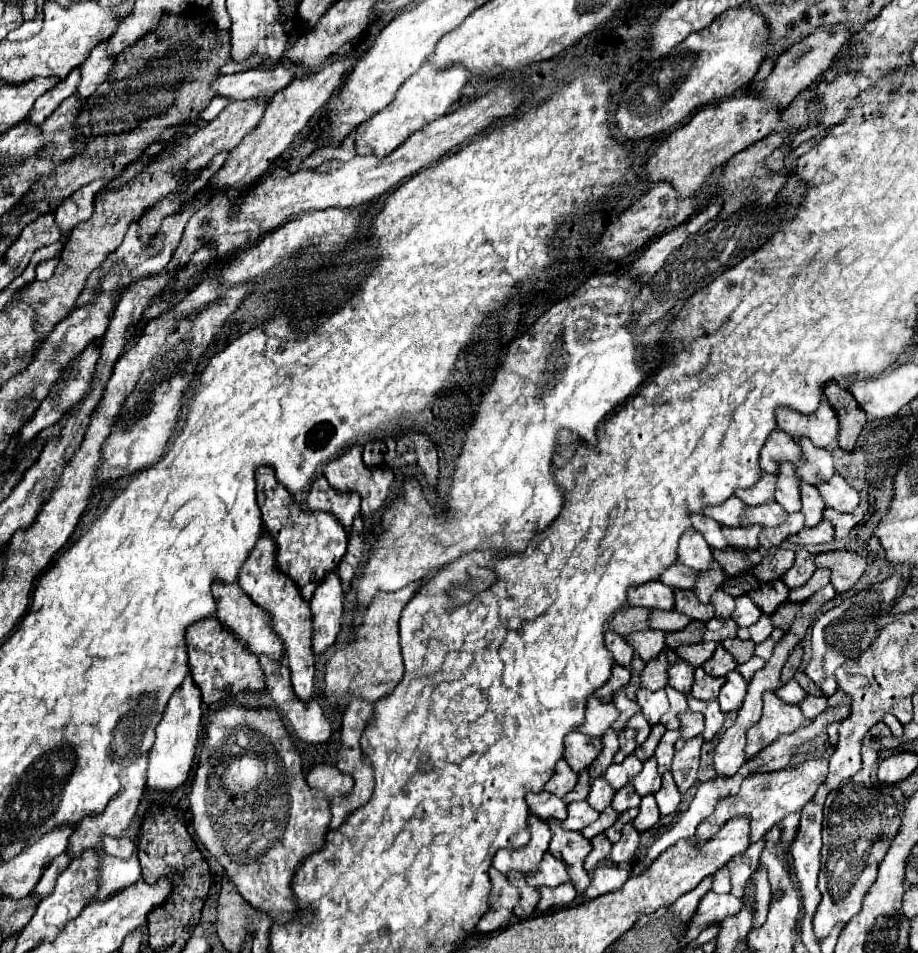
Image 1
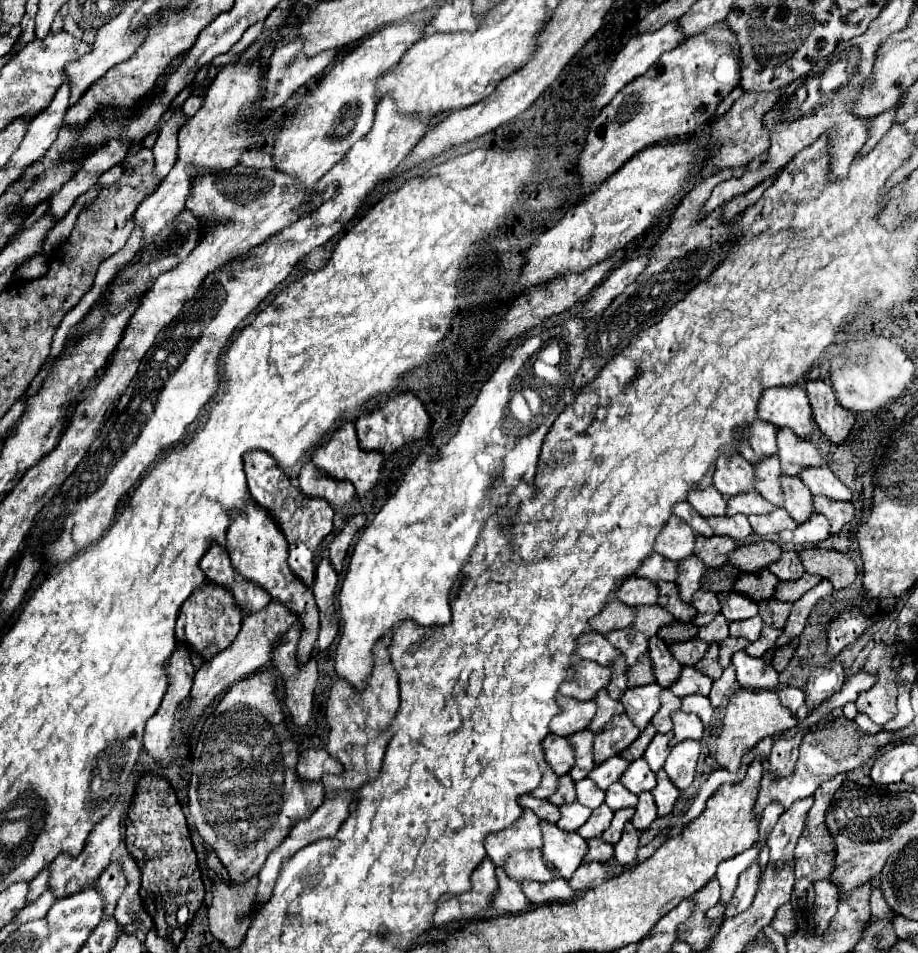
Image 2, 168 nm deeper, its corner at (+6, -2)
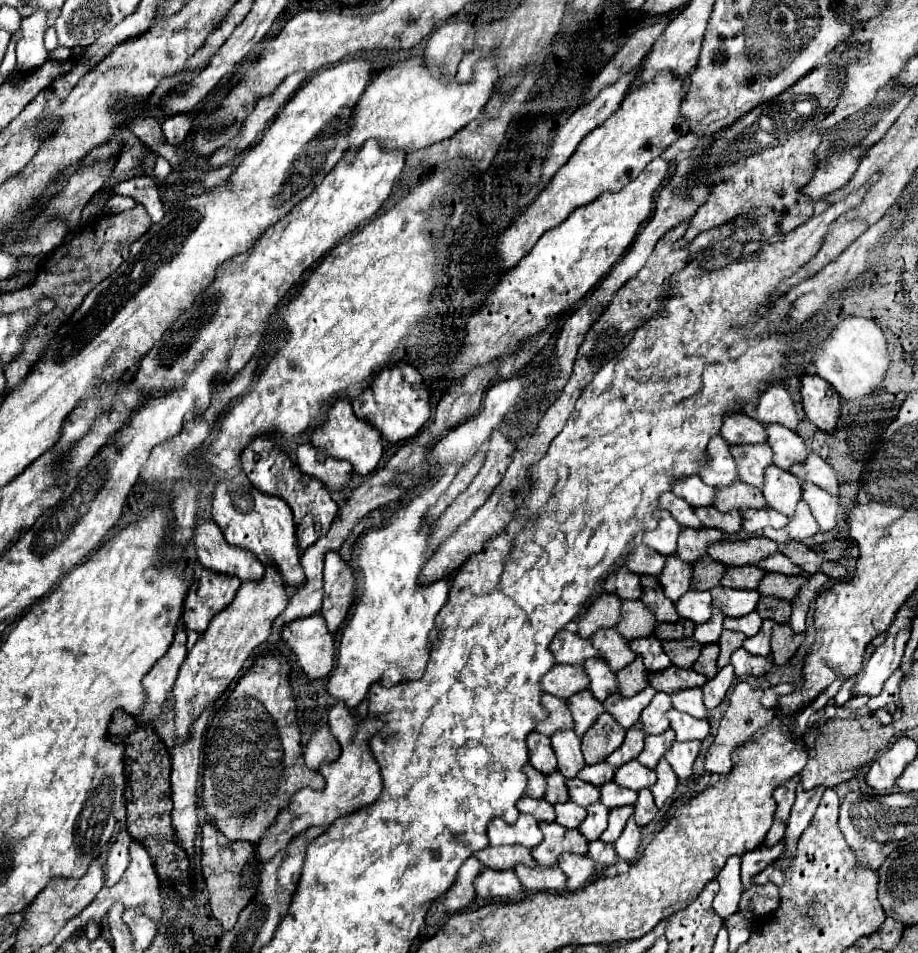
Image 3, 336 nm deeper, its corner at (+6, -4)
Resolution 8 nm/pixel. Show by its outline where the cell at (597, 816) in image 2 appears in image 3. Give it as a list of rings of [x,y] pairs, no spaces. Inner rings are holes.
[[[595,803],[595,805],[589,805],[587,807],[587,817],[585,821],[579,825],[579,831],[581,835],[587,839],[587,841],[595,841],[601,837],[601,833],[607,829],[607,815],[609,815],[609,809],[601,803]]]

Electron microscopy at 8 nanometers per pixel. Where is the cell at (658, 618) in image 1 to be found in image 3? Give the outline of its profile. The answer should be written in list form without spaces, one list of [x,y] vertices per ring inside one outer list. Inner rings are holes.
[[[623,601],[621,605],[621,621],[617,625],[619,633],[627,639],[649,637],[655,629],[655,615],[641,601]]]

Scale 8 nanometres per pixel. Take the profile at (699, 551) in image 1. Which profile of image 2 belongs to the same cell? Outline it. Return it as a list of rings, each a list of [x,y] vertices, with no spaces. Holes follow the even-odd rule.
[[[673,515],[667,521],[663,533],[659,535],[655,543],[655,551],[675,563],[681,563],[683,559],[693,555],[693,549],[695,549],[695,533],[687,523],[683,523],[683,519]]]

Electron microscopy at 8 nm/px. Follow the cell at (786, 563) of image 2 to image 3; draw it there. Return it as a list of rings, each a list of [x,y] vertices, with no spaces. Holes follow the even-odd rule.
[[[773,553],[771,557],[765,557],[763,561],[759,561],[759,567],[763,571],[775,571],[775,573],[785,573],[785,575],[799,575],[801,569],[789,561],[789,557],[785,557],[783,553]]]

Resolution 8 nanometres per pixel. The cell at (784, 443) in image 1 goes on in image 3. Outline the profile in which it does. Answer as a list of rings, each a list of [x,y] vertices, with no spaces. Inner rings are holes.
[[[729,413],[727,421],[723,421],[723,429],[719,435],[729,443],[729,445],[747,445],[747,443],[765,443],[767,441],[767,431],[765,427],[747,417],[745,413]]]

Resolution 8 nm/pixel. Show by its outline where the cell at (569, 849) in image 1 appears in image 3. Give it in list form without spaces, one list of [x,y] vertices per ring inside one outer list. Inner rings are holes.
[[[545,821],[539,823],[539,829],[543,831],[543,841],[531,849],[531,855],[541,867],[555,867],[563,851],[585,855],[589,849],[589,841],[577,829]]]

